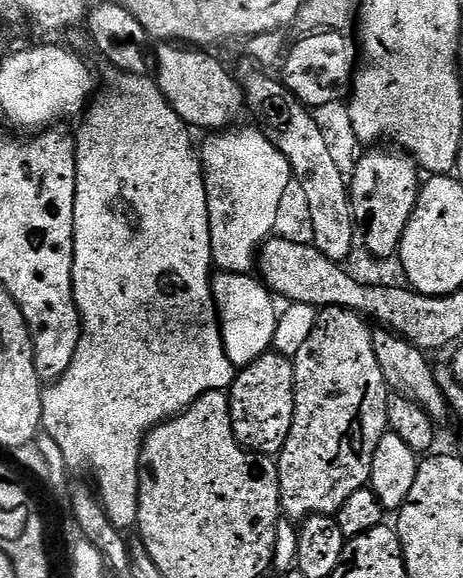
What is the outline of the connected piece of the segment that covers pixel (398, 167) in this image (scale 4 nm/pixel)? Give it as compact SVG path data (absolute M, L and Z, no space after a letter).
M377 150L366 151L369 153L358 162L353 178L351 174L351 183L348 187L353 219L359 225L360 231L365 231L365 248L371 255L396 257L407 222L417 205L417 195L421 192L423 176L417 161L404 151L373 151Z

